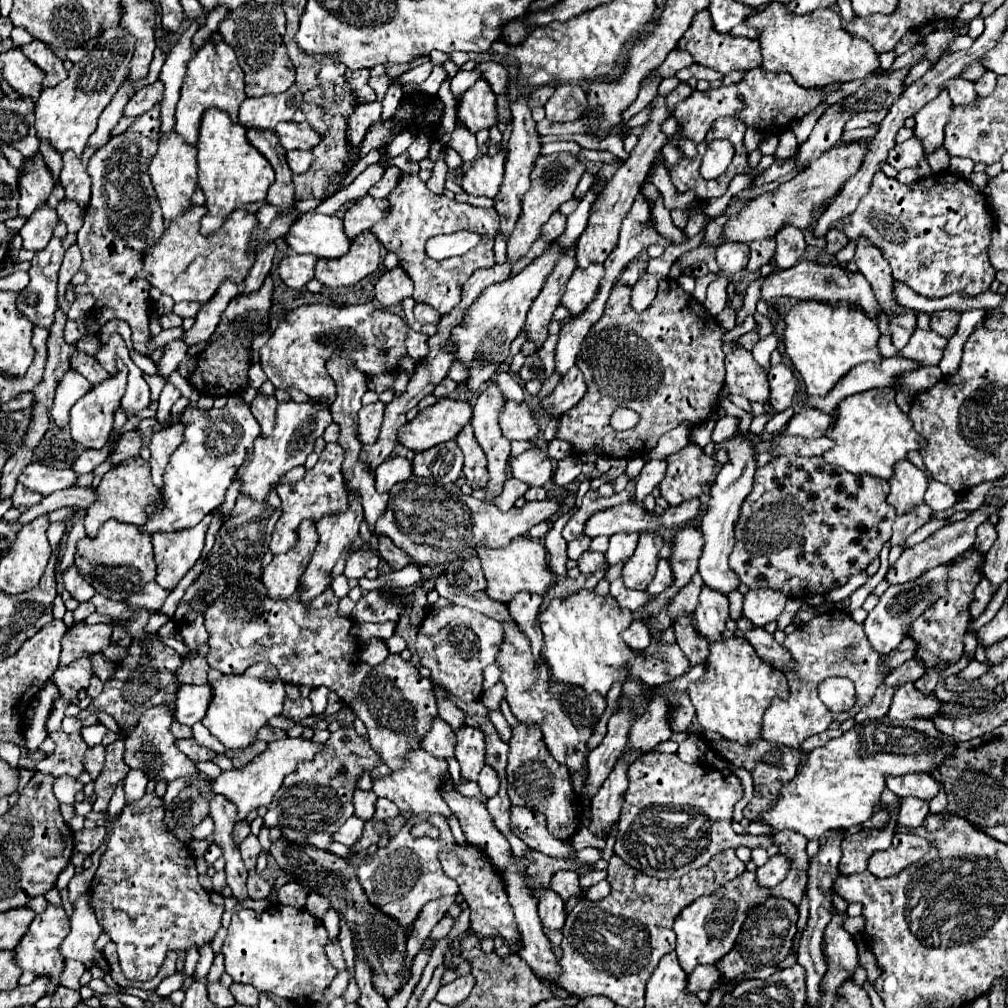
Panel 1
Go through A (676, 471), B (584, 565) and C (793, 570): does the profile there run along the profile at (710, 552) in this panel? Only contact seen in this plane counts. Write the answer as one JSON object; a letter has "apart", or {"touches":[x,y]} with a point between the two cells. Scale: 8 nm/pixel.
{"A":{"touches":[714,478]},"B":"apart","C":{"touches":[734,529]}}

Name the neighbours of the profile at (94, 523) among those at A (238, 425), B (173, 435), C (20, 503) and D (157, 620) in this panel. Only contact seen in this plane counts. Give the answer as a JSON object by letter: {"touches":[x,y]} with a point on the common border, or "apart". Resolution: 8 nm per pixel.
{"A":{"touches":[154,509]},"B":{"touches":[151,477]},"C":"apart","D":"apart"}

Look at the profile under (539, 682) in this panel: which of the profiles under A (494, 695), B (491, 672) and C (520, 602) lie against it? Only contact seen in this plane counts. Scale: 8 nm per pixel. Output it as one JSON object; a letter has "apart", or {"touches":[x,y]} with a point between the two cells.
{"A":{"touches":[504,687]},"B":{"touches":[500,668]},"C":{"touches":[530,645]}}

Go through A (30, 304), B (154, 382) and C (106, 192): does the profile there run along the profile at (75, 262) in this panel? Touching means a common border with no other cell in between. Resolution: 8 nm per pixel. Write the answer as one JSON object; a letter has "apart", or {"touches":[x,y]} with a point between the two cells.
{"A":{"touches":[57,274]},"B":"apart","C":{"touches":[81,255]}}

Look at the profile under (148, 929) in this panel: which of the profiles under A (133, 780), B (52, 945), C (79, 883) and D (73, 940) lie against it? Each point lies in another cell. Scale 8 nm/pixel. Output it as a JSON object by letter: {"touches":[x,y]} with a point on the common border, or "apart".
{"A":{"touches":[136,800]},"B":"apart","C":{"touches":[98,864]},"D":{"touches":[93,912]}}

